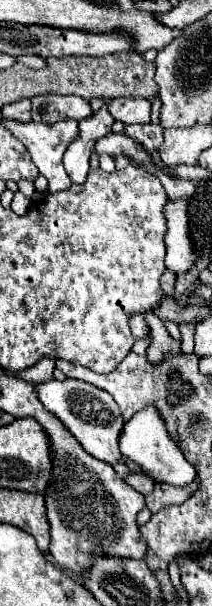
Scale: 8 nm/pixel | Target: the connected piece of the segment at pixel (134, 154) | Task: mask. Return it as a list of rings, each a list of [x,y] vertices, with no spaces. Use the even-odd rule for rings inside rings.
[[[108,134],[96,142],[98,154],[110,154],[116,160],[116,168],[126,168],[128,164],[152,164],[150,154],[130,136]]]

